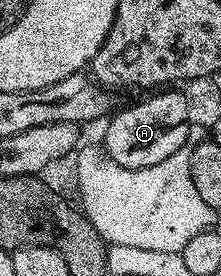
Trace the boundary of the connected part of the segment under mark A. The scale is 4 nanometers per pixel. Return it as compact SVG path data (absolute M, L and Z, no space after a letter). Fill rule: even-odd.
M169 88L158 92L121 111L108 126L105 134L106 153L115 163L129 169L153 166L184 144L181 140L171 140L171 96L176 96L179 90Z

